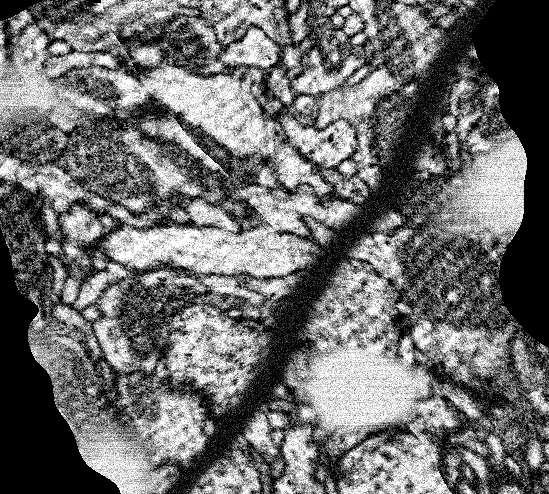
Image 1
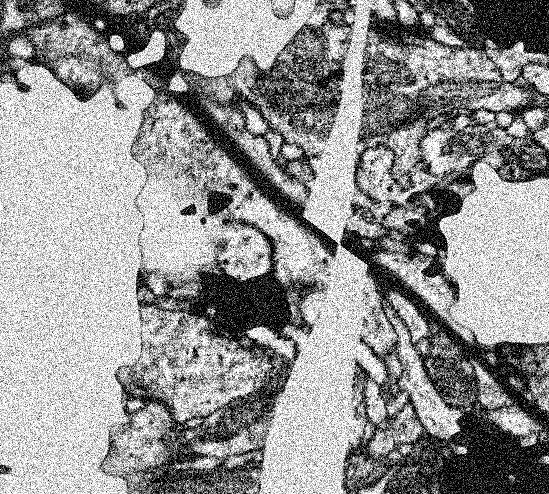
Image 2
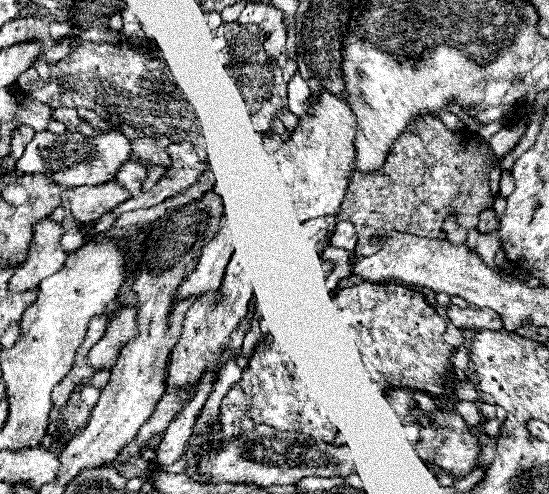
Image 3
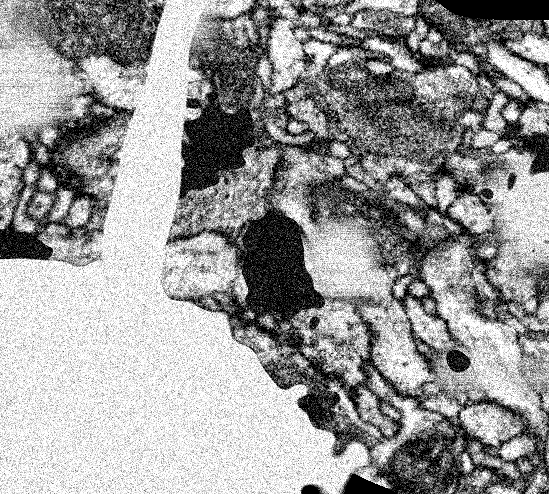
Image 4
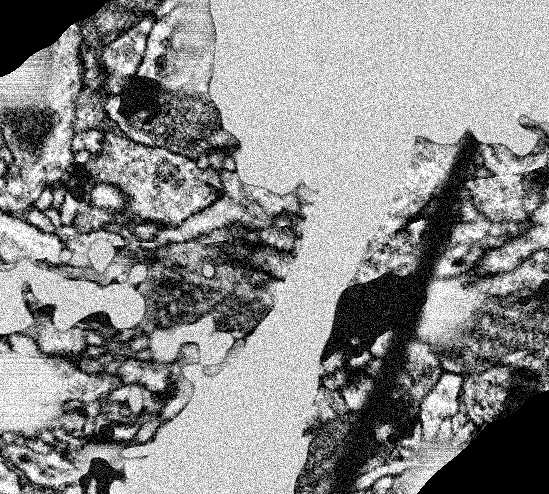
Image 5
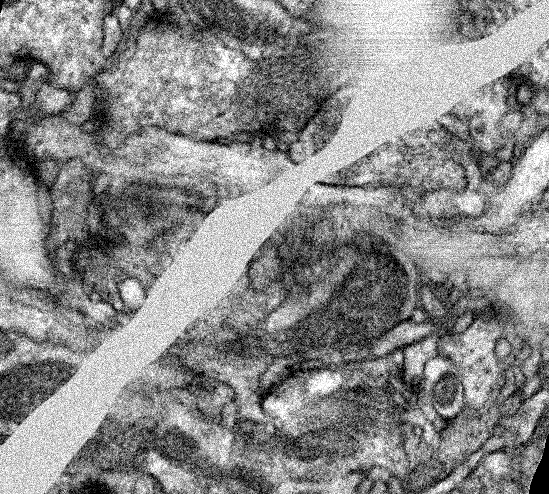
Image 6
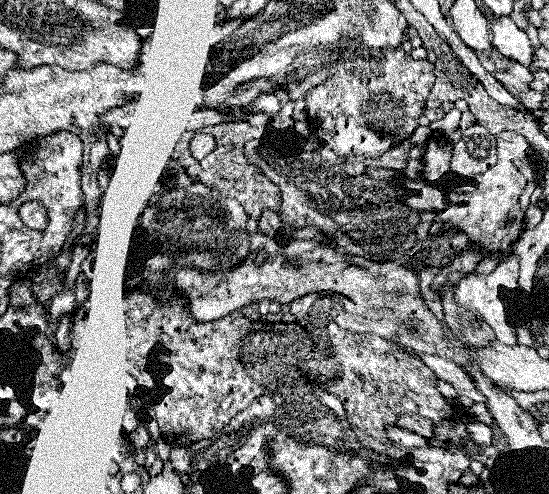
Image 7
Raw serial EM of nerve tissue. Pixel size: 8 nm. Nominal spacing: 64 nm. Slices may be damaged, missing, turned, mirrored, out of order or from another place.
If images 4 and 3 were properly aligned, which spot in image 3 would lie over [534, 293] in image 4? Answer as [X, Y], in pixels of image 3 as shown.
[9, 284]

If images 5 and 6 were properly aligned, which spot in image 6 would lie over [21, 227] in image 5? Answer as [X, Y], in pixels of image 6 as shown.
[518, 168]

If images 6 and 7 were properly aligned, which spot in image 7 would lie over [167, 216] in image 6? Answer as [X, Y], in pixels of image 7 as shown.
[216, 222]

